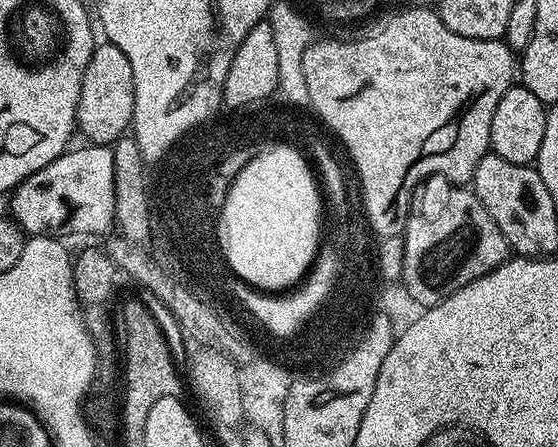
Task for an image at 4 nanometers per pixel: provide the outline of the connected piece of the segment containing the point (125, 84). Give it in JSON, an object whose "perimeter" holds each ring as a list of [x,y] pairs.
{"perimeter":[[[101,41],[94,46],[91,61],[87,61],[87,69],[83,73],[83,85],[79,89],[79,105],[77,106],[76,130],[86,135],[93,145],[113,145],[130,130],[135,109],[135,77],[131,74],[131,61],[114,43]]]}

